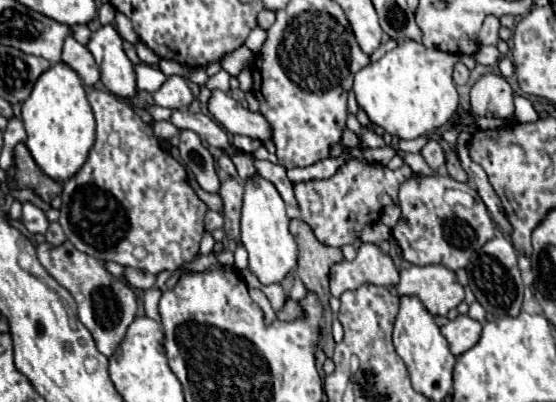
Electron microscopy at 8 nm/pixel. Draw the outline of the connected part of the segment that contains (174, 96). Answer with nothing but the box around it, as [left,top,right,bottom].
[153,76,193,110]

